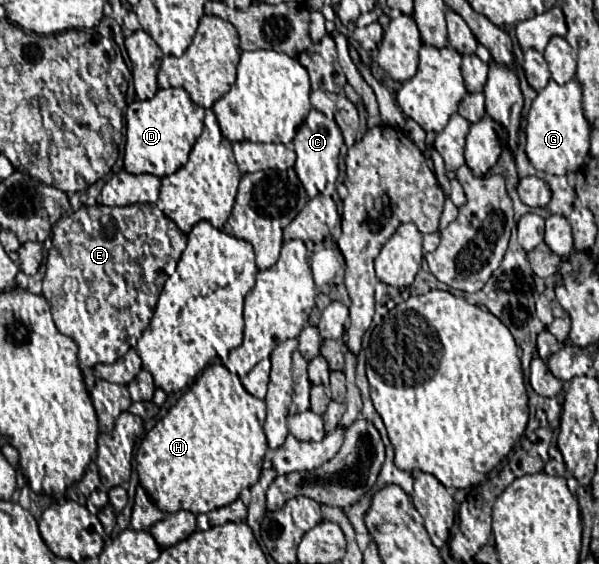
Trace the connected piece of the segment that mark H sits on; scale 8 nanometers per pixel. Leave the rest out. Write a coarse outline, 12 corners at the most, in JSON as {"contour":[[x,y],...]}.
{"contour":[[209,365],[141,441],[139,483],[195,515],[257,483],[265,401]]}

